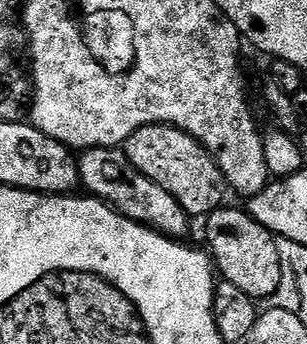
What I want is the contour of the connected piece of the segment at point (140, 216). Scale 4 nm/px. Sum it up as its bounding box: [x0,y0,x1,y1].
[77,147,191,238]

